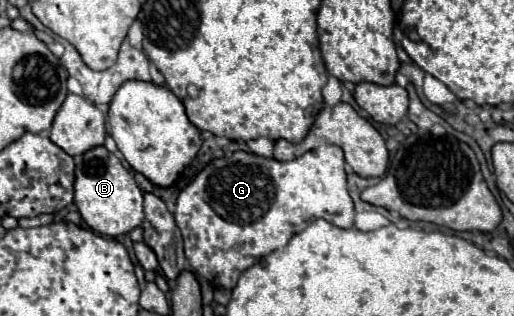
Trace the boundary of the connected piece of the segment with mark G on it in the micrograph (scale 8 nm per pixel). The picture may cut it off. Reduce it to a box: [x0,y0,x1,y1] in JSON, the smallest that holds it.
[175,143,355,291]

